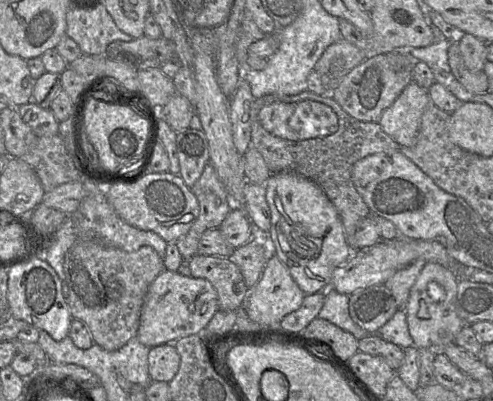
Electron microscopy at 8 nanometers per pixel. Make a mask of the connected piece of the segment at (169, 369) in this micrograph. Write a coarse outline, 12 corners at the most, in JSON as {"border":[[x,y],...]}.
{"border":[[174,344],[150,348],[150,380],[169,383],[178,372]]}

